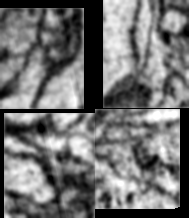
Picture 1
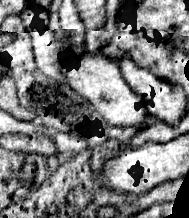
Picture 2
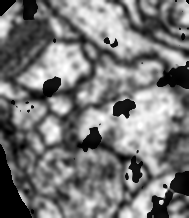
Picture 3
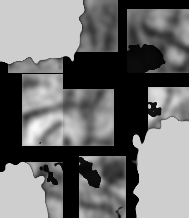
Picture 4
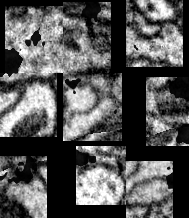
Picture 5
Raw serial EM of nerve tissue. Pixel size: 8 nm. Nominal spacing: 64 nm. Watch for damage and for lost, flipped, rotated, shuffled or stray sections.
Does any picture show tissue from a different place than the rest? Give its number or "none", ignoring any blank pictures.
3

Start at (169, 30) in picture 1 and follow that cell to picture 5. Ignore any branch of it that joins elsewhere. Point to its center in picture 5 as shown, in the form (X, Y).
(146, 28)

